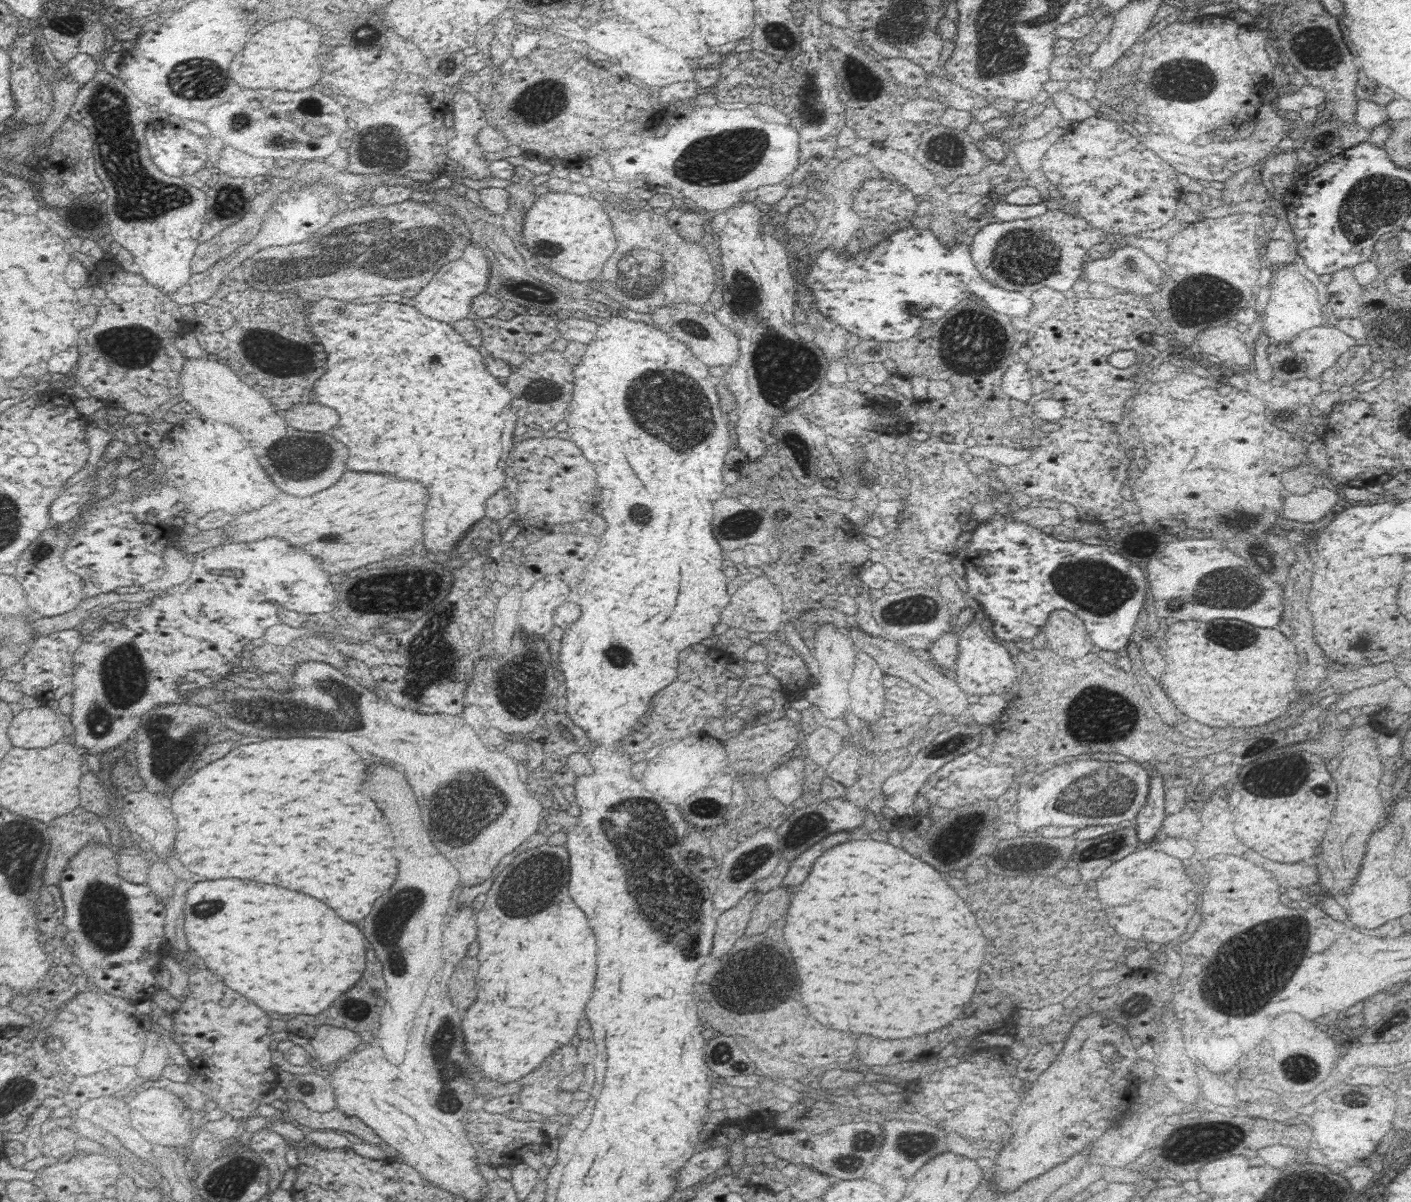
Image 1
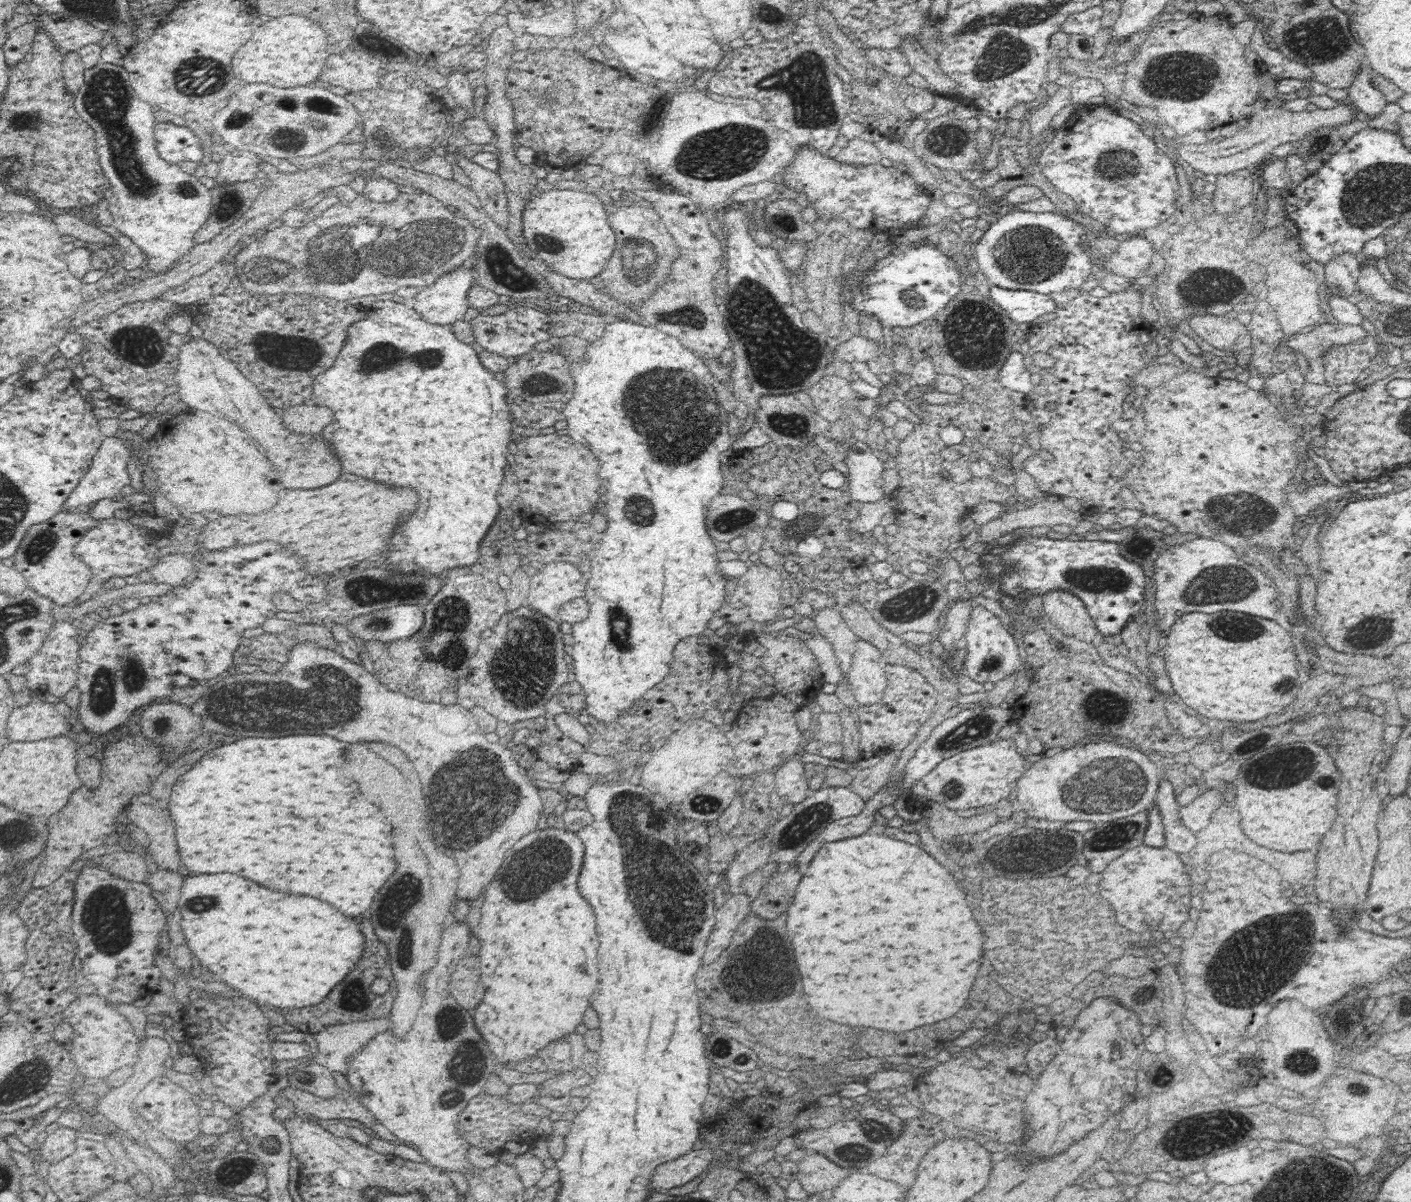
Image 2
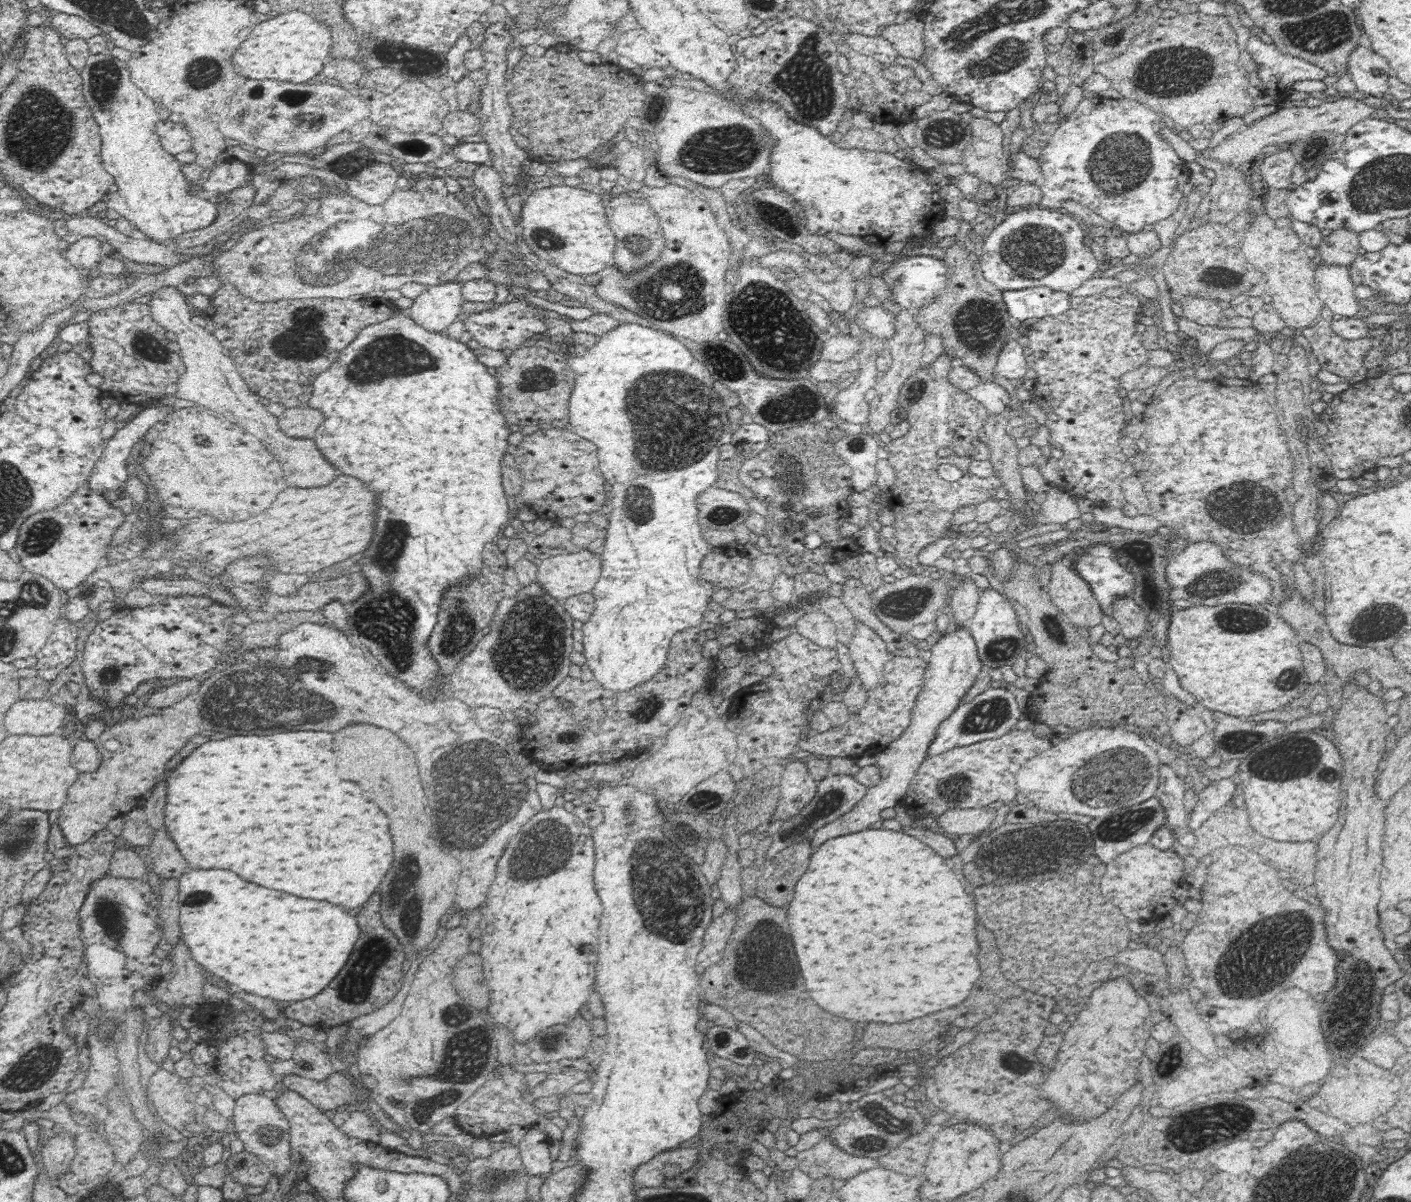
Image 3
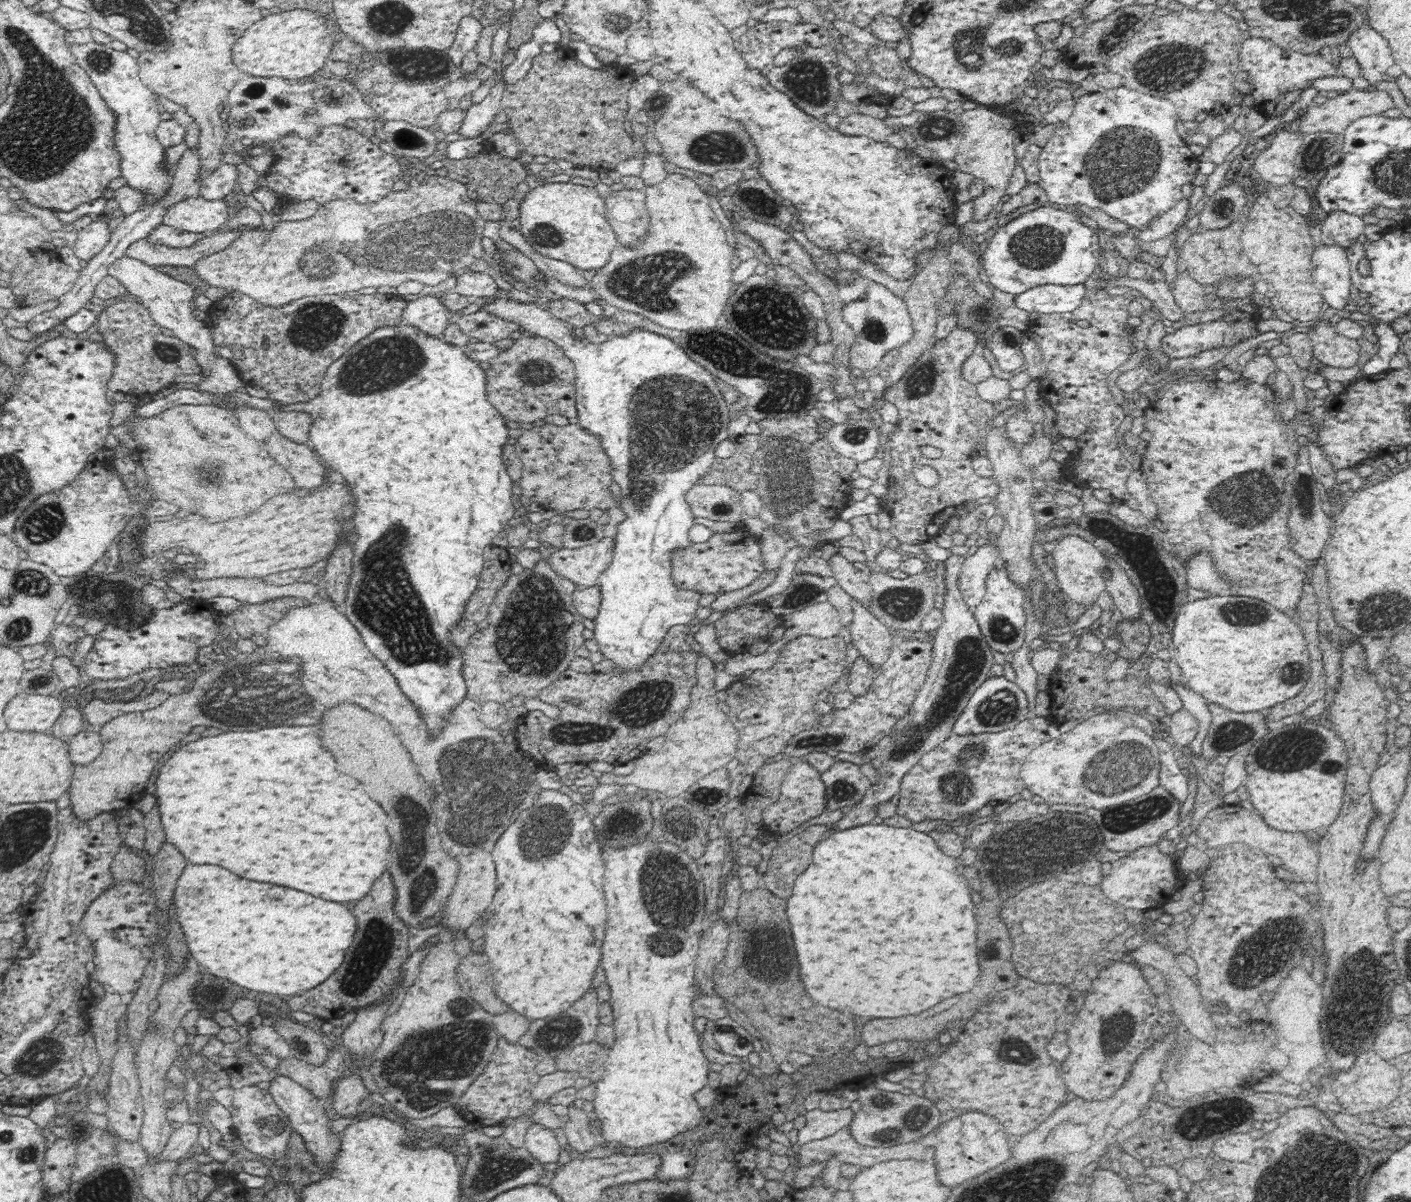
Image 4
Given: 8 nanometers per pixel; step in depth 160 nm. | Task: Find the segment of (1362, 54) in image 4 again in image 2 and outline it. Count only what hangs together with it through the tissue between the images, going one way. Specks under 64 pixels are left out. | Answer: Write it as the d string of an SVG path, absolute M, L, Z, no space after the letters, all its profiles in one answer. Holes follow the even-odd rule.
M1362 62L1358 74L1347 89L1351 106L1362 118L1371 119L1380 115L1389 103L1386 97L1370 83L1373 72L1368 63Z

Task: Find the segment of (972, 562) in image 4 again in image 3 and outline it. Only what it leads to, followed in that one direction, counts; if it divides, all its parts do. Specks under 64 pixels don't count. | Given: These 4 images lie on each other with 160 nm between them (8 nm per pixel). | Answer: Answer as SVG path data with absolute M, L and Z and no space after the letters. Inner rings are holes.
M970 577L964 578L951 597L949 615L956 621L957 628L966 626L976 612L981 591Z

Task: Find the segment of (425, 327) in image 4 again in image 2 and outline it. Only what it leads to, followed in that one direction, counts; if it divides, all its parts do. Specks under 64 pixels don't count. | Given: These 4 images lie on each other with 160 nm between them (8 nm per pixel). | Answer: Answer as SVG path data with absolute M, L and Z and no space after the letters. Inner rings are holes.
M465 262L440 275L416 296L416 312L432 324L451 325L464 318L469 308L468 291L477 284L474 264Z

